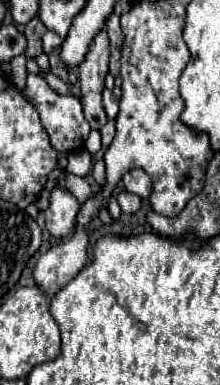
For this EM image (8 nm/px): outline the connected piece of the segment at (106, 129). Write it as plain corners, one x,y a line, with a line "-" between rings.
109,119
106,125
100,130
101,143
103,147
108,147
116,133
115,120

